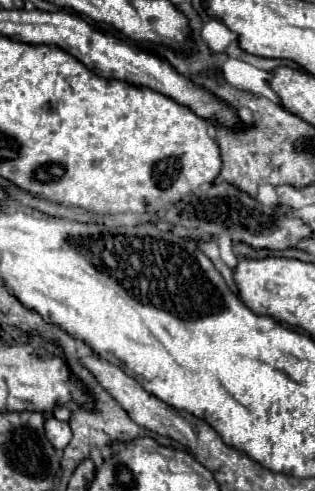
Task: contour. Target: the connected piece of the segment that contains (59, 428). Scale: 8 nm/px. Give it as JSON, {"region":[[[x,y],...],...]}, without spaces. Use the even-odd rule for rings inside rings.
{"region":[[[48,418],[46,420],[46,438],[54,444],[56,450],[64,450],[72,438],[70,426],[66,422],[56,420],[56,418]]]}

